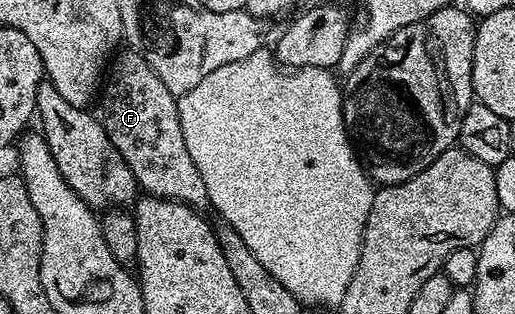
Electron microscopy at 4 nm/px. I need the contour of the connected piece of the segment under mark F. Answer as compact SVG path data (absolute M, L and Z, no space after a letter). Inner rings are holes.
M133 50L125 51L119 51L109 61L108 75L100 92L100 104L102 100L100 119L112 146L116 146L128 170L132 170L143 193L159 196L165 200L174 200L177 204L187 204L189 208L205 209L208 201L204 178L200 178L200 170L196 170L196 162L192 162L192 154L188 154L188 146L184 142L184 130L180 126L176 97L168 90L168 86L164 86L164 82L160 82L152 66L148 66L148 62L140 53Z

